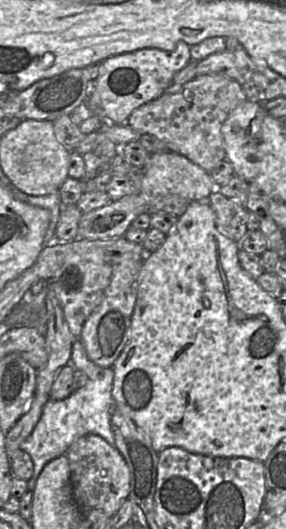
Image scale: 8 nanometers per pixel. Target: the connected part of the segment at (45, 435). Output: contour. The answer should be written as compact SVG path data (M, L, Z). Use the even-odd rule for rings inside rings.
M80 338L73 342L71 359L74 363L74 369L86 373L88 376L87 383L63 400L48 400L32 433L20 445L20 449L28 453L33 461L33 475L28 481L27 489L32 492L45 465L65 454L68 448L80 437L87 434L96 434L105 439L110 445L115 446L115 436L111 425L111 417L116 408L112 397L113 368L101 367L91 361Z

